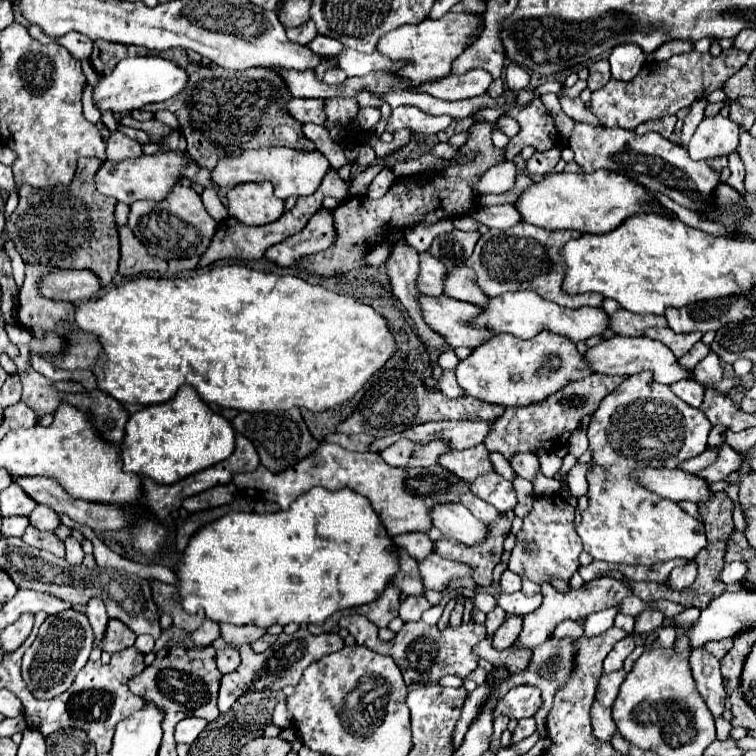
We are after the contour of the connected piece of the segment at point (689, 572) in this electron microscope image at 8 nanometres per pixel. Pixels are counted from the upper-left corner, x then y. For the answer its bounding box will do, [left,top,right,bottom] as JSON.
[670,560,696,590]

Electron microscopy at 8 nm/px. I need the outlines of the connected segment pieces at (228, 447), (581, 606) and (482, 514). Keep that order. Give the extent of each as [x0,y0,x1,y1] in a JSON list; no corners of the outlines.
[[122,386,234,484],[514,578,632,648],[460,492,500,524]]

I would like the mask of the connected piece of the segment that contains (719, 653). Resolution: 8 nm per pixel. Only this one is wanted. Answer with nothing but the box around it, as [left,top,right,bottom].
[704,638,734,660]

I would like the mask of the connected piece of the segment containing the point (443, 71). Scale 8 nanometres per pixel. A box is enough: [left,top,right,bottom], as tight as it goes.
[376,12,478,86]

